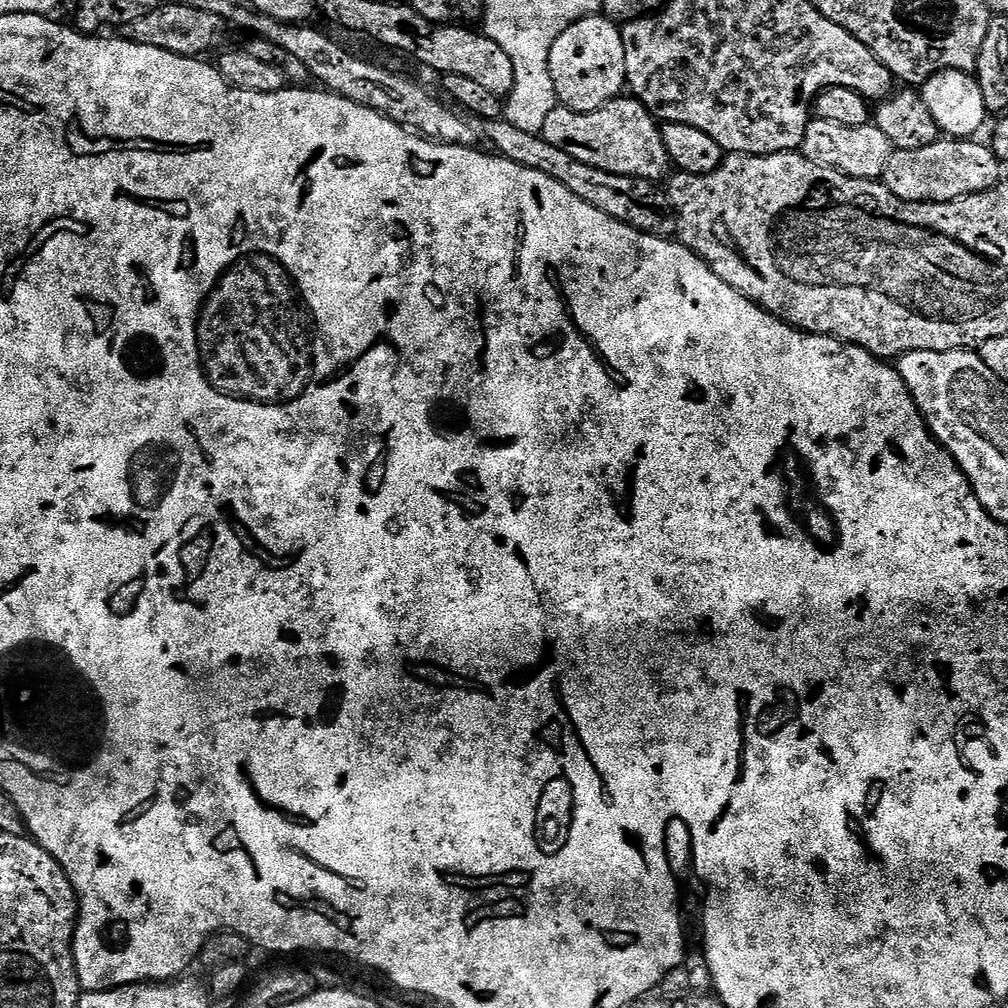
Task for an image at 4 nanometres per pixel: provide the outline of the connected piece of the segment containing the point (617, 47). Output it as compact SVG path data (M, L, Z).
M602 14L586 16L583 20L574 22L557 38L554 46L548 51L548 70L550 78L554 82L556 99L563 107L572 112L593 112L603 104L609 104L611 100L615 100L621 95L620 87L623 89L626 84L624 78L626 58L620 38L620 28Z

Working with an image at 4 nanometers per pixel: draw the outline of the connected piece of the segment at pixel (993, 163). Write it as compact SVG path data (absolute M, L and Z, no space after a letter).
M941 138L935 144L922 146L918 150L896 150L886 162L882 182L900 200L914 202L915 204L945 204L963 196L972 196L976 192L987 192L988 189L1001 183L1001 161L993 155L989 145L975 144L975 139Z

